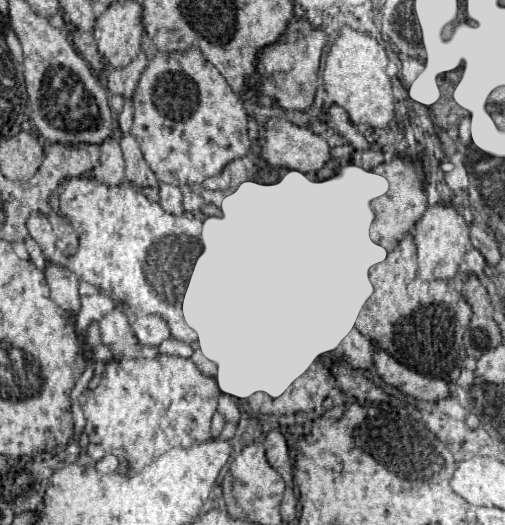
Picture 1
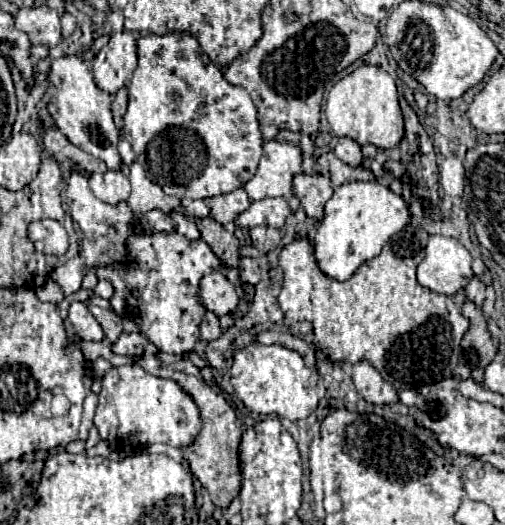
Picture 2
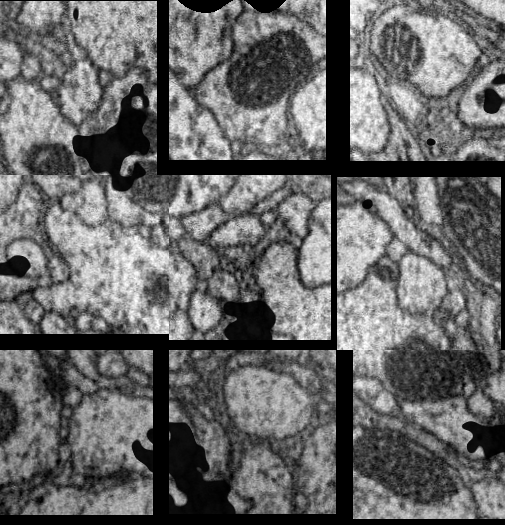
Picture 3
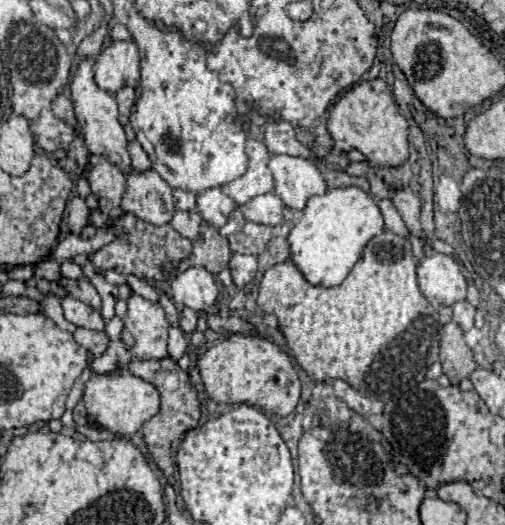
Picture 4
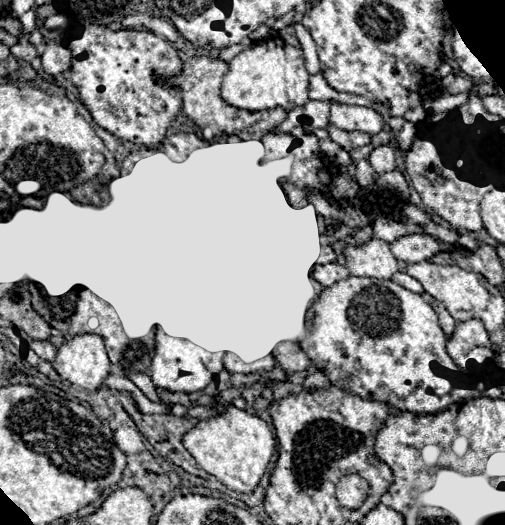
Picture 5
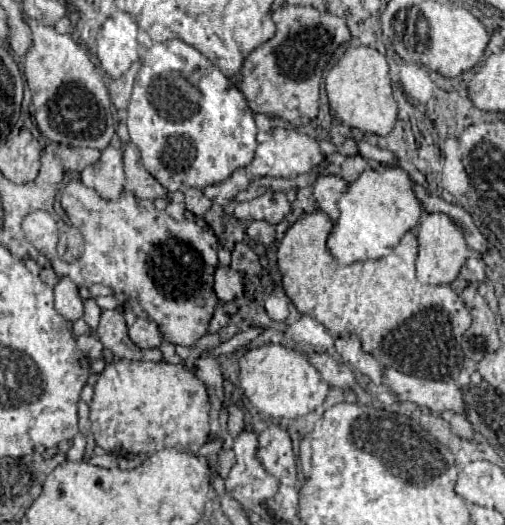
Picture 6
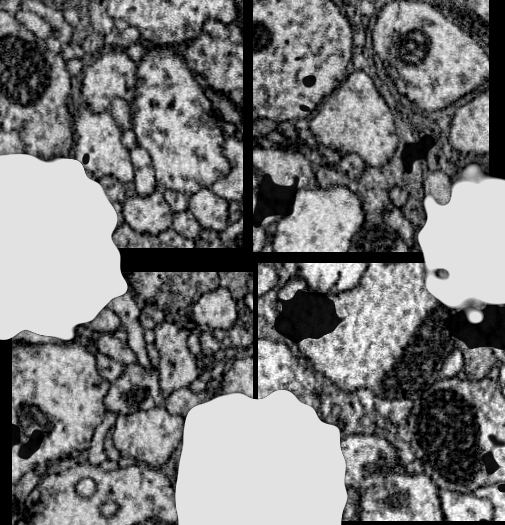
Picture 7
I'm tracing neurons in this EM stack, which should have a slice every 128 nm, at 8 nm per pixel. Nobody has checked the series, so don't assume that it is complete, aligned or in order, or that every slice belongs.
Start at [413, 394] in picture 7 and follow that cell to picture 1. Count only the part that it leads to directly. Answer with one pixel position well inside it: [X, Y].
[423, 327]

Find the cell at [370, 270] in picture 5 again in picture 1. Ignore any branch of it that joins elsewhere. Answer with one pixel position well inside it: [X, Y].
[137, 170]

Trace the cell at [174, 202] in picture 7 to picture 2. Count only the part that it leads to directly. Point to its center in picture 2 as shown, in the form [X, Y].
[197, 209]

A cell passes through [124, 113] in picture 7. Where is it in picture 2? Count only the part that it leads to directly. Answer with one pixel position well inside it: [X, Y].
[119, 102]

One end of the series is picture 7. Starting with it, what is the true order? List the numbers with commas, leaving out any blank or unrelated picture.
7, 4, 5, 2, 3, 6, 1

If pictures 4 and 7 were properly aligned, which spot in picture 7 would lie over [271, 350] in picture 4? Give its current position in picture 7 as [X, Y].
[292, 353]

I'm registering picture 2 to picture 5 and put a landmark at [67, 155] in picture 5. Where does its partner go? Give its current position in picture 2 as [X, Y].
[351, 453]

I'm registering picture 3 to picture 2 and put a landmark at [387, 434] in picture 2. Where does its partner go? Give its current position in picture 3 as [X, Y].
[395, 453]

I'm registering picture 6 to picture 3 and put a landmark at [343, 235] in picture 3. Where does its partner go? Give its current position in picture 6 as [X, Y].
[366, 207]

